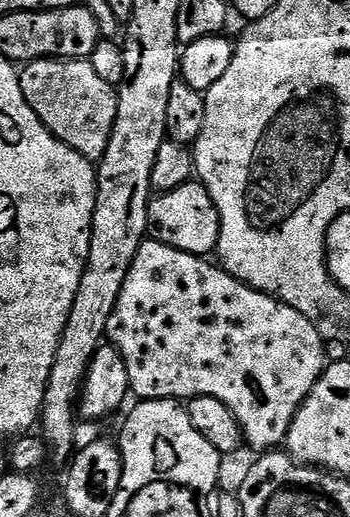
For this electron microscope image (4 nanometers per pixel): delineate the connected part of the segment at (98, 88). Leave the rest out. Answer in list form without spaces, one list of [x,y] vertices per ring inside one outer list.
[[[39,58],[27,63],[19,71],[22,92],[34,108],[34,112],[48,126],[58,140],[62,140],[74,152],[93,164],[99,164],[106,152],[106,144],[110,144],[110,136],[114,132],[114,120],[118,116],[118,90],[117,87],[106,84],[98,72],[94,72],[91,61],[83,58]]]

